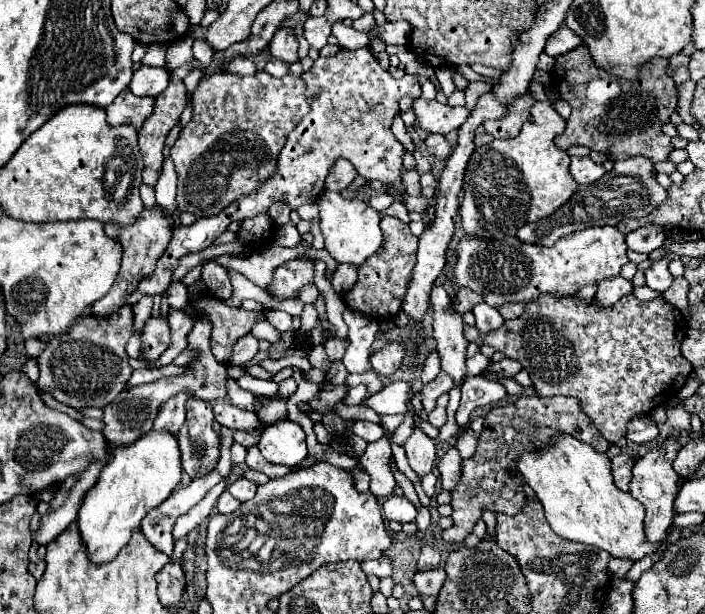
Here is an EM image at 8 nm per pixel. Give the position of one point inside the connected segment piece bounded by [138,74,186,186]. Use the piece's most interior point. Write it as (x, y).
(169, 105)

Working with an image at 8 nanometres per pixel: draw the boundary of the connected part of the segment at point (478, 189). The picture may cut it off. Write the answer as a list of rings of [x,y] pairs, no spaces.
[[[536,100],[532,106],[532,118],[534,122],[526,122],[524,130],[516,138],[492,140],[490,144],[480,146],[472,152],[468,166],[464,170],[464,198],[460,204],[464,234],[476,236],[476,238],[514,236],[520,226],[524,226],[526,222],[534,222],[538,218],[550,216],[564,202],[568,202],[568,198],[576,192],[578,184],[568,172],[570,156],[554,144],[554,138],[564,132],[566,120],[560,118],[560,114],[550,106],[550,102],[540,102],[540,100]]]

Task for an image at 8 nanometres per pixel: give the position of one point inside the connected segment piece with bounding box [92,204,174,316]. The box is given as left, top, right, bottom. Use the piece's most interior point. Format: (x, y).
(143, 242)

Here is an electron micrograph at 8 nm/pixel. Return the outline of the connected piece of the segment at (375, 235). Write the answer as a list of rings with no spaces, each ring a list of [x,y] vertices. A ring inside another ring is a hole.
[[[324,190],[318,198],[316,204],[320,206],[320,230],[326,242],[326,250],[328,254],[338,262],[338,264],[354,264],[354,266],[362,266],[366,262],[368,256],[372,256],[380,244],[382,244],[382,230],[378,226],[380,222],[380,212],[366,206],[360,200],[344,200],[338,192],[330,192]]]

